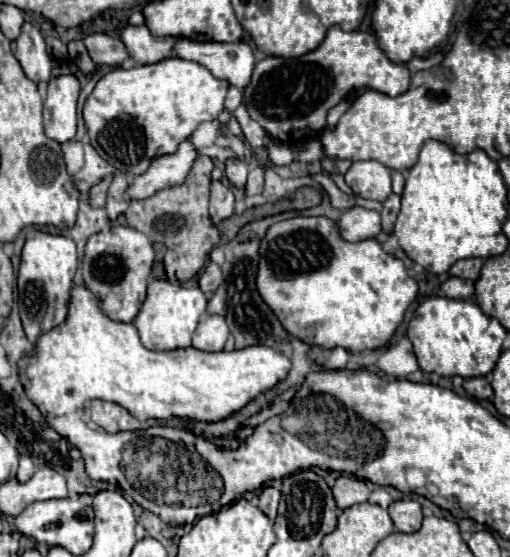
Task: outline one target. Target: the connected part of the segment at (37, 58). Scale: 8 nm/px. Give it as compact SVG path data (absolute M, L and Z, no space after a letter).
M24 23L22 33L16 39L16 59L30 81L48 83L52 79L52 61L46 53L44 35L32 23Z

